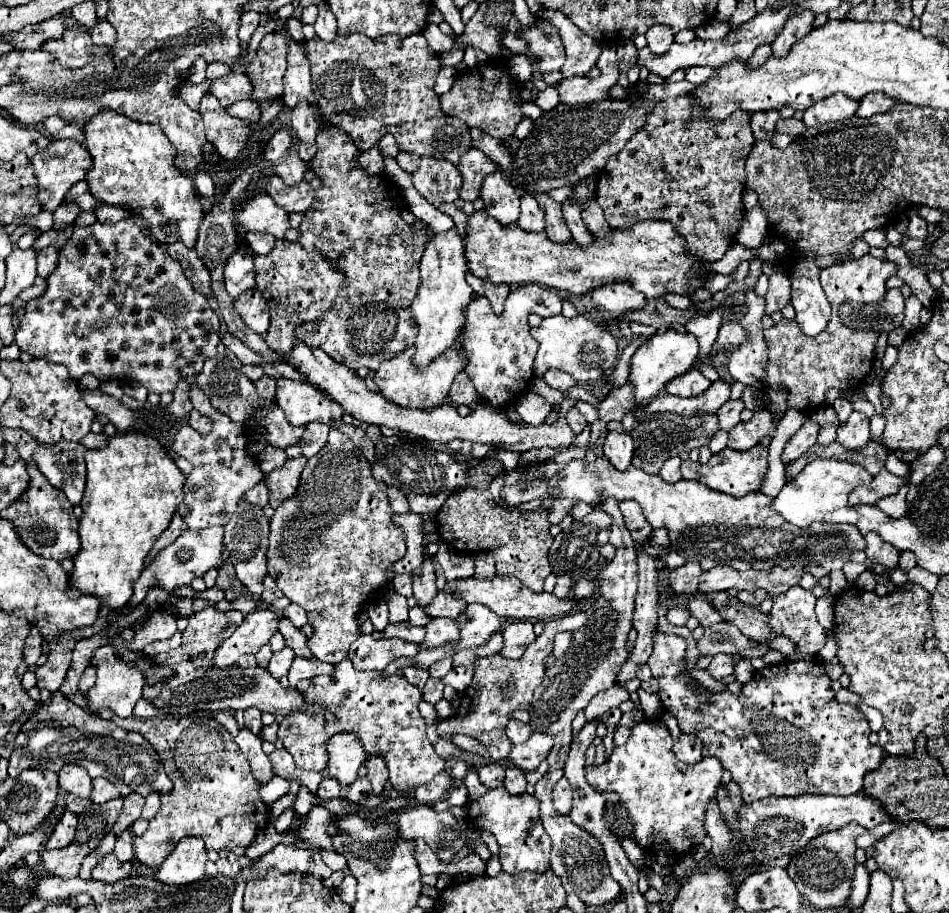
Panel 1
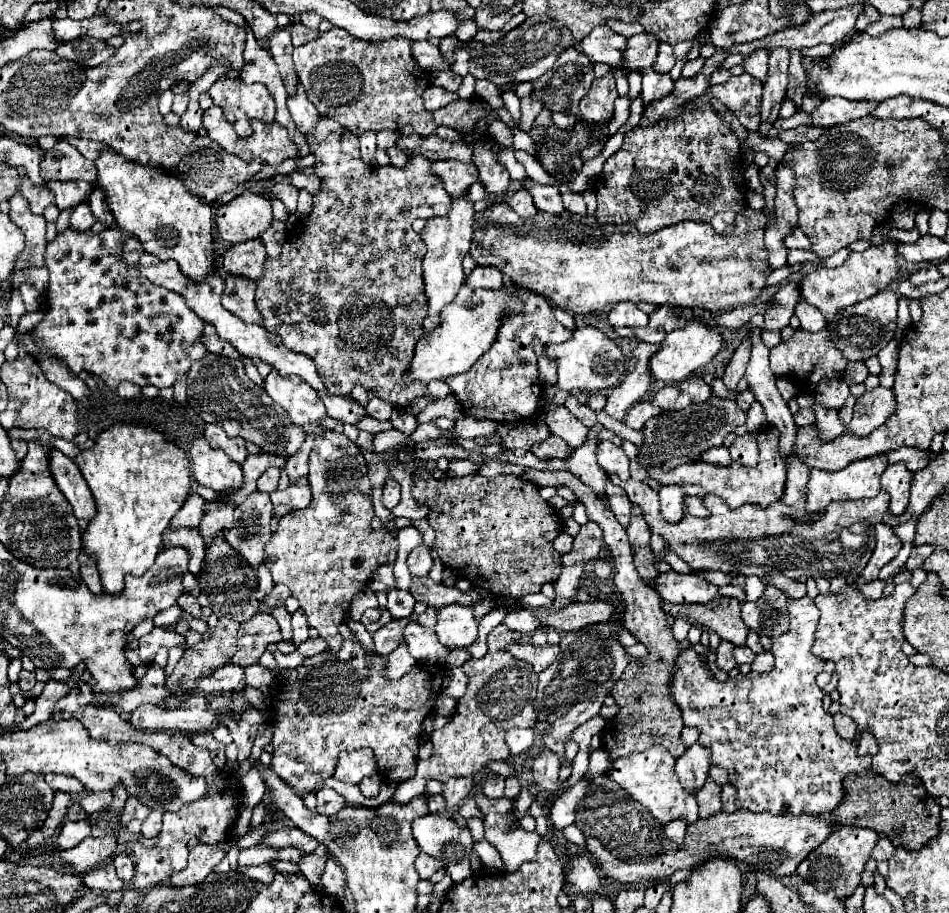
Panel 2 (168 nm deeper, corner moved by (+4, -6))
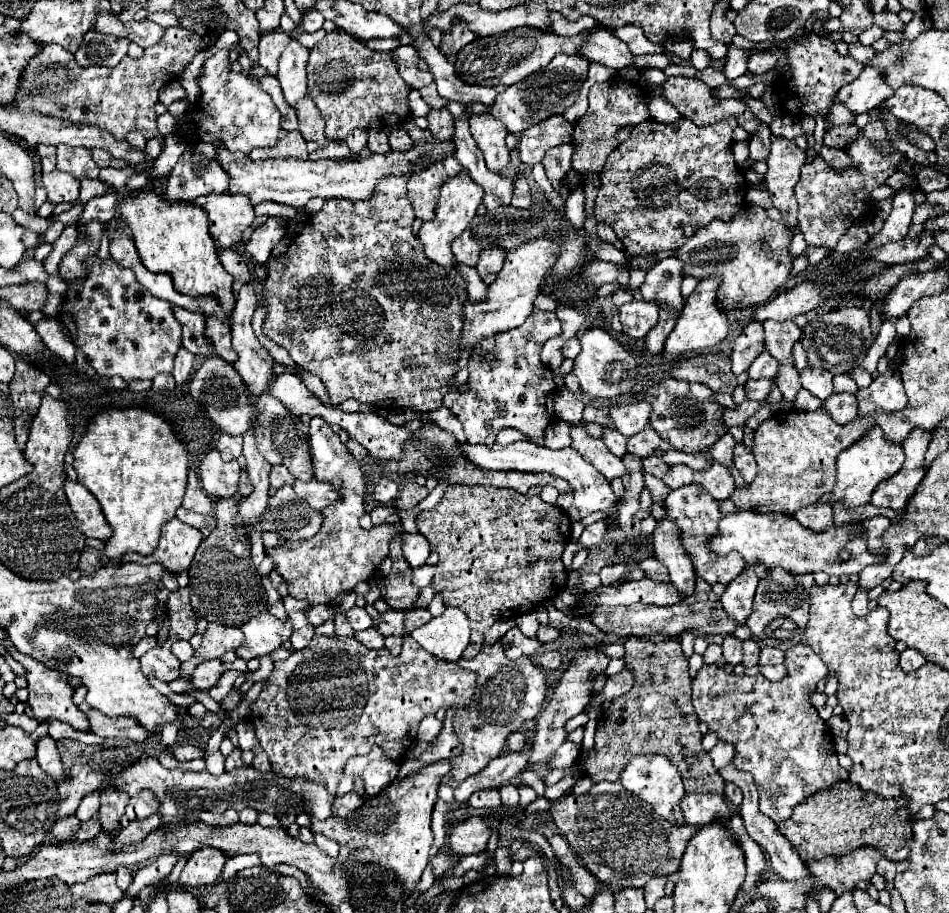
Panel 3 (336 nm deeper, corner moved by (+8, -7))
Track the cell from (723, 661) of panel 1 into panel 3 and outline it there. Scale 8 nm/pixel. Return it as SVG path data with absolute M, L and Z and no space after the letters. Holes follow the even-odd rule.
M725 636L723 644L723 658L727 660L727 664L735 666L735 664L741 664L743 660L743 650L741 650L741 640L735 638L735 636Z

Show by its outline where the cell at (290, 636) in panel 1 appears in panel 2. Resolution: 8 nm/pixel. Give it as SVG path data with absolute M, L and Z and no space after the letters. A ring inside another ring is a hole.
M283 603L275 605L275 607L271 609L271 613L273 613L273 617L279 621L283 639L285 639L285 641L291 641L291 637L293 637L293 633L291 633L291 613L285 609Z

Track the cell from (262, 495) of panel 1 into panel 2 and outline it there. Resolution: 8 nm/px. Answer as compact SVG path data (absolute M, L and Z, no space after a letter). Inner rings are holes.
M267 469L261 479L257 481L257 491L261 493L271 493L277 489L277 483L279 483L279 477L281 477L281 469Z

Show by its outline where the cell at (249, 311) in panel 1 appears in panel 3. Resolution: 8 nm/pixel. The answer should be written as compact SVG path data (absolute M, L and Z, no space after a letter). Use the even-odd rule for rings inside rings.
M221 250L219 260L223 268L233 276L233 294L237 294L251 280L247 260L243 260L243 256L239 256L237 250Z

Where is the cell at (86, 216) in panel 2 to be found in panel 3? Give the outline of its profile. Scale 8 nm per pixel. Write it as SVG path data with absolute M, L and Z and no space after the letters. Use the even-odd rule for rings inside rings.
M109 188L107 196L99 196L99 198L91 198L85 204L85 210L79 214L79 222L81 224L89 224L93 220L97 222L107 222L117 214L117 194L115 188Z

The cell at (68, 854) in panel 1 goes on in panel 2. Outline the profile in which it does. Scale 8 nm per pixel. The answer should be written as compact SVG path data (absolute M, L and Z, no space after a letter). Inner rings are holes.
M115 834L103 838L87 837L77 847L61 851L61 859L71 863L79 873L95 869L103 865L109 857L113 857L117 849L117 837Z

